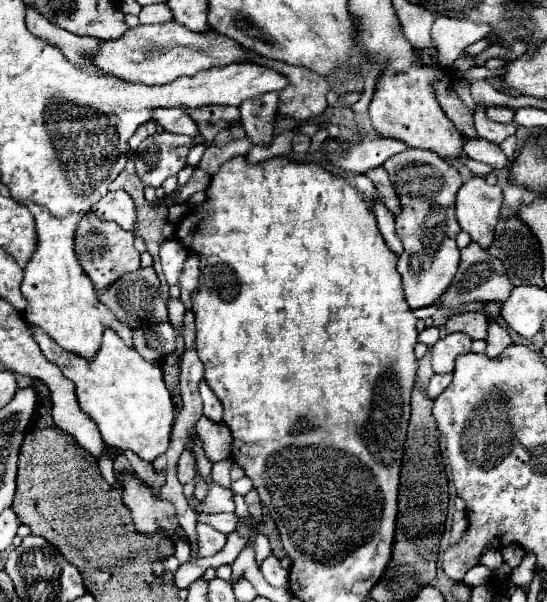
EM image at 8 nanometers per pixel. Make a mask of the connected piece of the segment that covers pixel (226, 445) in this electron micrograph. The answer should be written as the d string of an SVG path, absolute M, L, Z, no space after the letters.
M201 417L197 423L197 435L203 441L203 449L209 461L223 461L231 455L231 429L225 423L213 423Z

